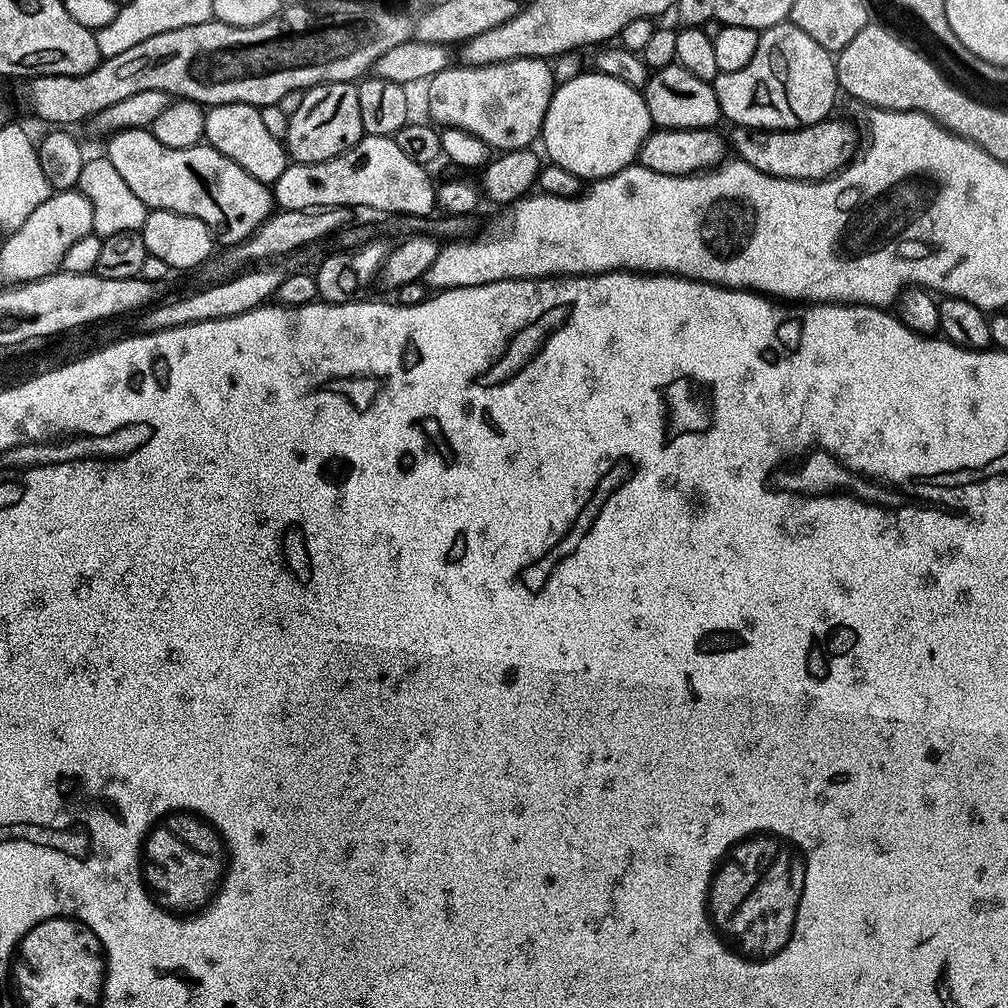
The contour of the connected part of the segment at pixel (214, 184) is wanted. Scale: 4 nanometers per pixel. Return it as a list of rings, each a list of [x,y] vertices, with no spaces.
[[[127,128],[107,137],[106,158],[148,210],[170,210],[202,218],[213,237],[224,246],[241,244],[274,211],[269,185],[258,182],[238,162],[201,142],[189,148],[162,146],[146,128]]]

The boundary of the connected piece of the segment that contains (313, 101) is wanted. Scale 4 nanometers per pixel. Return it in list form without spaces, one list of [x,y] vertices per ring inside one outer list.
[[[346,81],[330,82],[305,91],[299,109],[288,118],[286,151],[295,163],[317,164],[350,150],[363,136],[357,85]]]

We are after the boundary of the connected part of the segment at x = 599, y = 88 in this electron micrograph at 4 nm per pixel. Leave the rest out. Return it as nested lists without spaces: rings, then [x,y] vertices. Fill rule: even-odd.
[[[595,70],[572,76],[557,87],[546,110],[542,141],[551,163],[579,176],[581,181],[603,180],[637,163],[642,142],[654,130],[645,93]]]

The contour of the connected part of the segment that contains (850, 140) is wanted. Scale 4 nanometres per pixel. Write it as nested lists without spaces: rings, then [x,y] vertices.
[[[829,118],[826,120],[820,120],[817,124],[811,124],[810,126],[806,126],[805,128],[788,128],[783,132],[782,130],[774,130],[773,128],[769,128],[767,130],[757,130],[755,128],[741,128],[739,126],[733,127],[732,131],[732,140],[730,136],[730,148],[732,148],[737,157],[743,160],[744,163],[749,164],[750,166],[754,166],[754,170],[758,170],[762,174],[766,174],[767,176],[773,176],[774,178],[786,178],[787,180],[824,180],[828,176],[835,176],[837,172],[840,171],[841,168],[846,167],[847,164],[851,164],[854,157],[857,155],[858,147],[856,148],[856,143],[859,142],[860,136],[856,133],[856,128],[852,124],[847,124],[844,120],[835,120],[835,118]]]

